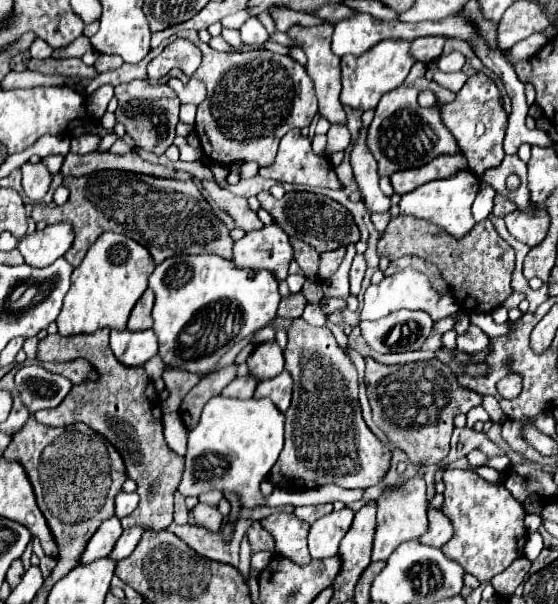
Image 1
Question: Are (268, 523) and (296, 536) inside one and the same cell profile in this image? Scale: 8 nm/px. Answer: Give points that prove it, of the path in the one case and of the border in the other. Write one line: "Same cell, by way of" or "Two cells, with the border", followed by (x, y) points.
Same cell, by way of (294, 536)

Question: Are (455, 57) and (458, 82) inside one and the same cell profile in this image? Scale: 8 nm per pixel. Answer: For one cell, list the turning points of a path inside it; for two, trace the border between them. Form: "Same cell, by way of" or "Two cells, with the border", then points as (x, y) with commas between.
Two cells, with the border (436, 61), (437, 67), (442, 72), (454, 73), (461, 71)

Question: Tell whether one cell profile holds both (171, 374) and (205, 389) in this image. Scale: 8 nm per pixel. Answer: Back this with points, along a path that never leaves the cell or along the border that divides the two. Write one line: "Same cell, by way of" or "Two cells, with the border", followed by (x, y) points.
Two cells, with the border (179, 412), (182, 400), (196, 386), (201, 377)

